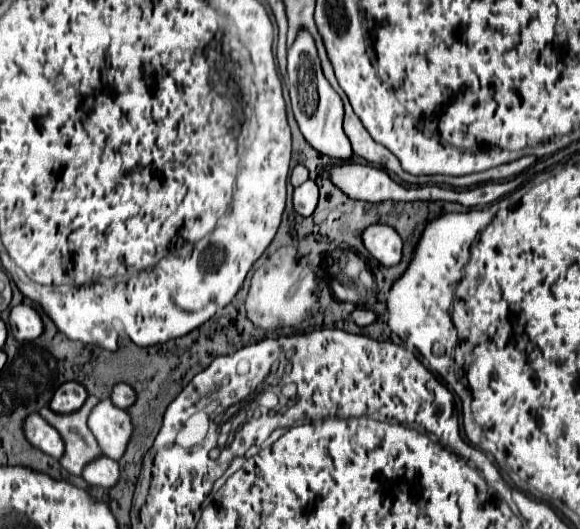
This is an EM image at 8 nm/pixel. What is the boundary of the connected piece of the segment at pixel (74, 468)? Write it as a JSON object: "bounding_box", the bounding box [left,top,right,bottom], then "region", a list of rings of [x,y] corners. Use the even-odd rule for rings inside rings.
{"bounding_box":[39,397,103,475],"region":[[[89,397],[85,405],[77,413],[69,415],[57,415],[51,409],[41,409],[39,415],[45,417],[53,427],[59,429],[63,441],[65,441],[65,455],[61,459],[61,465],[71,475],[81,475],[83,467],[89,465],[89,461],[95,461],[99,455],[103,455],[99,443],[95,441],[93,433],[87,427],[87,417],[97,405],[97,397]]]}

